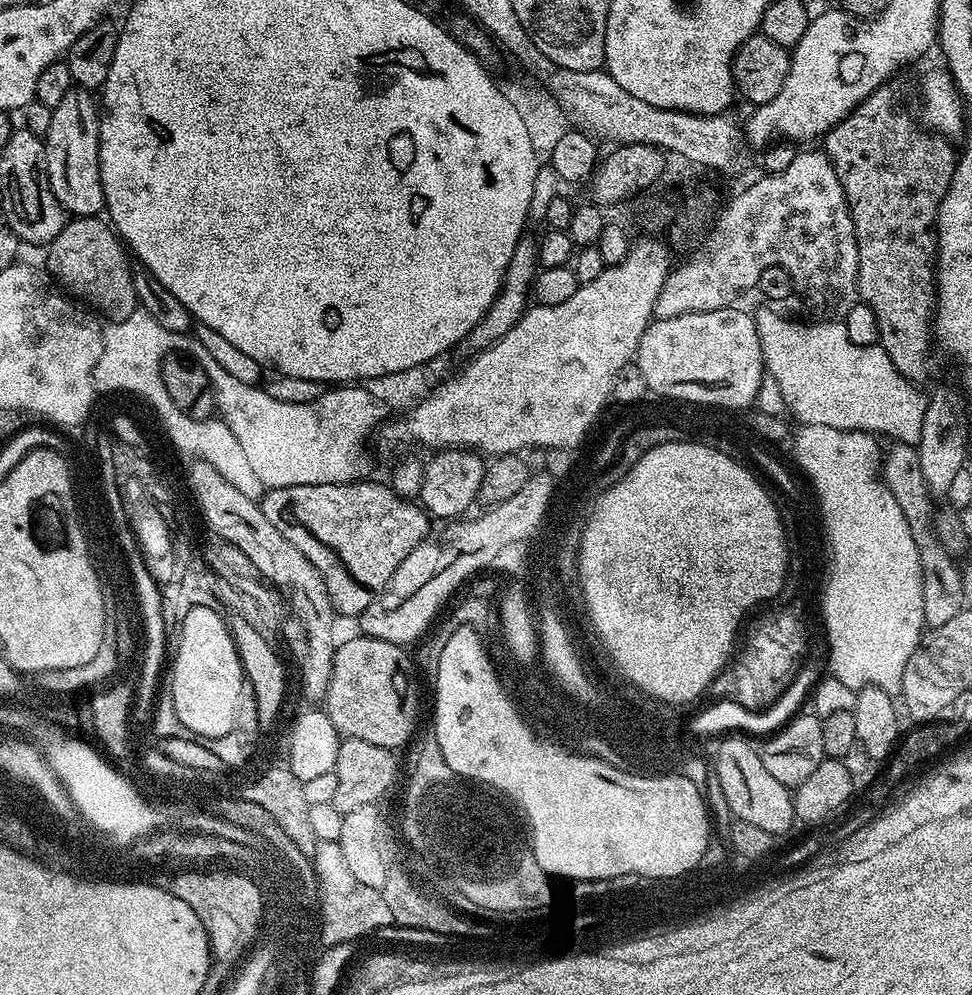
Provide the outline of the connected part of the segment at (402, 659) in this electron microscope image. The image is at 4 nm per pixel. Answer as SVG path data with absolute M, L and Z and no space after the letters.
M353 635L345 639L336 651L332 681L328 687L327 702L330 722L334 722L341 737L362 742L374 742L374 746L400 750L416 728L416 684L412 681L412 660L405 649L373 636Z

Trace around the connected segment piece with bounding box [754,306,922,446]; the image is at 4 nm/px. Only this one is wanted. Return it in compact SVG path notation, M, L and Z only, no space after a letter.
M764 306L754 312L756 329L760 335L760 345L764 355L764 367L767 375L778 382L787 411L800 424L817 424L835 428L854 428L856 431L871 432L882 436L886 434L893 441L915 446L921 440L922 420L912 424L912 396L902 396L902 384L908 380L894 366L894 362L879 344L864 346L855 344L848 328L836 318L820 318L817 324L799 324L796 320L787 320L775 312L775 307Z

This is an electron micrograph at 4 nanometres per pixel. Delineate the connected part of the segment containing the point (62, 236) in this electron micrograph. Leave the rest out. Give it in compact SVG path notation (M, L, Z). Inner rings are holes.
M85 216L67 221L63 230L52 240L46 268L69 295L86 300L97 309L94 309L97 313L102 312L107 321L117 324L138 310L133 269L128 260L127 249L115 229L101 217Z

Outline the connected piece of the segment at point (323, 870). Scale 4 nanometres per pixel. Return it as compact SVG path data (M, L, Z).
M339 840L319 841L310 859L312 869L316 872L317 883L320 884L320 893L324 895L324 940L335 941L347 939L349 936L360 936L360 932L368 932L368 928L380 928L380 924L393 924L390 909L386 906L381 889L366 886L358 882L358 878L354 878L350 866L346 866L342 858Z

